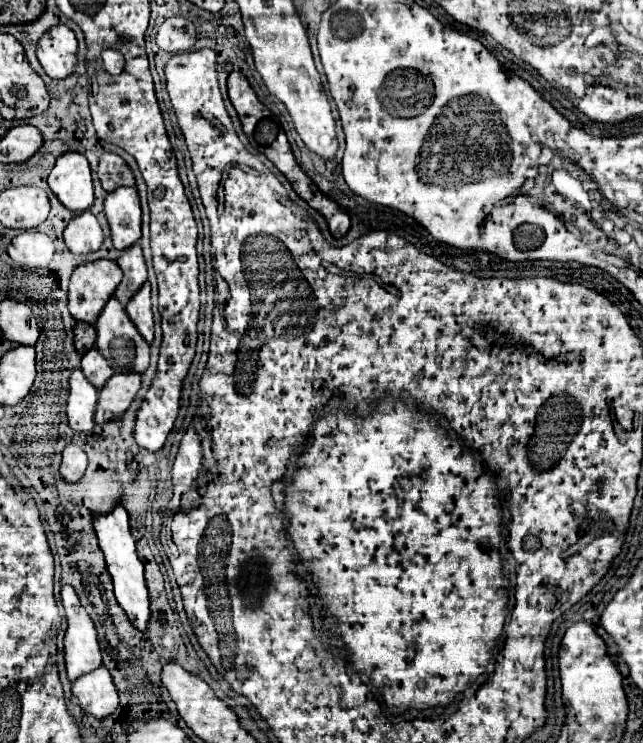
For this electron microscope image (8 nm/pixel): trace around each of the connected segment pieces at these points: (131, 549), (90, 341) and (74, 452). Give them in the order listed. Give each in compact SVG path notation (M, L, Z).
M116 506L110 514L104 516L96 516L94 518L94 530L98 536L98 544L106 556L106 564L108 564L108 572L112 576L114 582L114 594L116 600L120 604L120 608L126 612L130 624L140 630L146 632L148 630L148 620L150 620L150 596L148 596L148 586L144 580L144 564L140 562L138 554L136 554L136 542L130 534L130 526L128 526L128 514L122 506Z
M78 322L74 326L74 346L78 350L78 354L86 354L88 350L92 350L96 344L96 330L92 324L86 322Z
M68 444L62 452L62 464L60 464L60 474L66 482L78 482L80 476L86 470L86 452L78 448L76 444Z

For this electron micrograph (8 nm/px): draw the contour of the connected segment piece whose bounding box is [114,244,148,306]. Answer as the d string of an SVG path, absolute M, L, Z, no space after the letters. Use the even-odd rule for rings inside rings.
M138 244L130 246L128 250L124 250L124 254L116 262L118 262L118 266L124 272L124 278L122 278L120 286L114 292L114 298L122 306L126 306L132 300L132 296L140 290L140 286L148 280L146 262L144 262L144 256L142 256L142 248Z

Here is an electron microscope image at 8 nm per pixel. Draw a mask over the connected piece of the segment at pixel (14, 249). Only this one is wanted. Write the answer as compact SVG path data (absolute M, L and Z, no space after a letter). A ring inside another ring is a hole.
M22 232L8 246L8 256L26 268L46 268L54 256L54 242L42 232Z

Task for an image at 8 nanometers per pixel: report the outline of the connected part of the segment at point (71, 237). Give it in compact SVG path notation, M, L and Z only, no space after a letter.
M88 210L84 214L78 214L74 220L70 220L70 224L64 230L64 240L72 254L86 256L100 250L104 236L96 216Z

